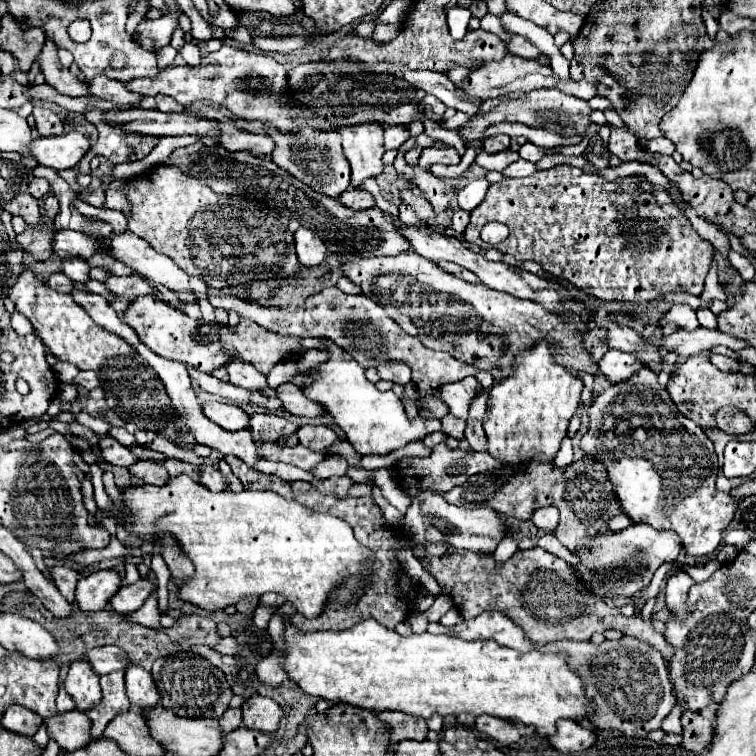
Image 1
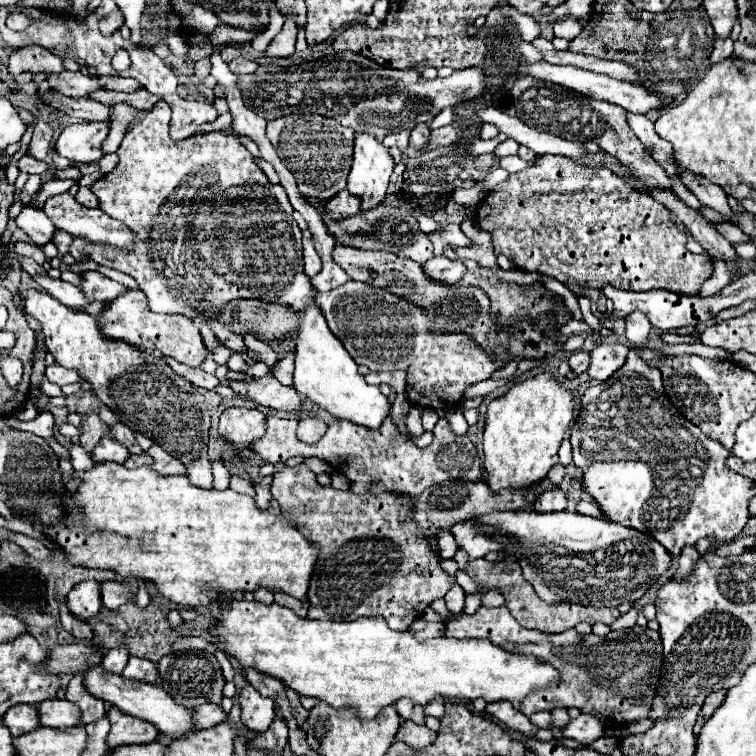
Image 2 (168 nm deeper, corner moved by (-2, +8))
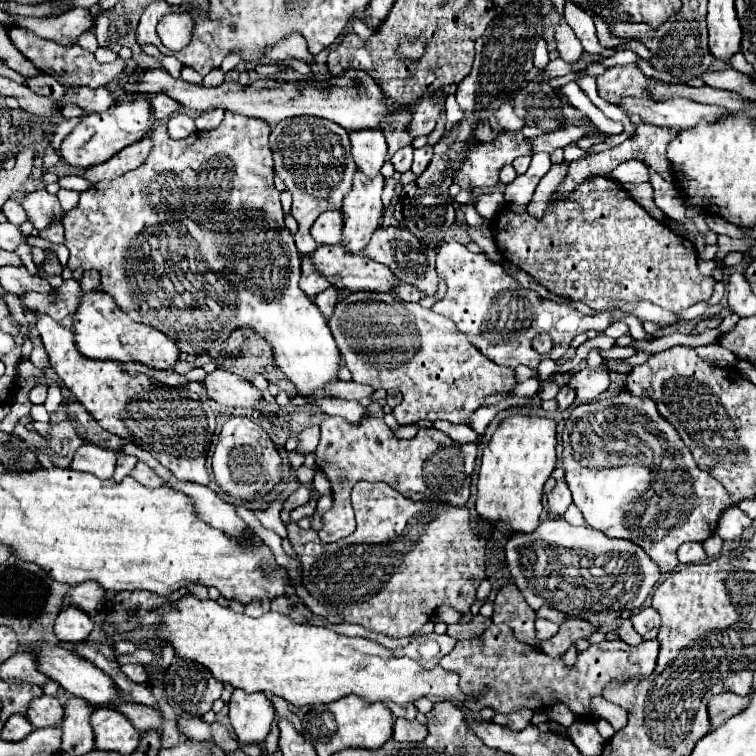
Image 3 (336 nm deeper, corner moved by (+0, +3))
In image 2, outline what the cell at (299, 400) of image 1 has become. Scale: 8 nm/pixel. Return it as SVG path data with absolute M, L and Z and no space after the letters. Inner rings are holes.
M266 374L252 382L232 380L230 388L238 394L246 394L256 404L270 406L276 410L300 410L302 406L302 398L296 388L280 384L272 374Z

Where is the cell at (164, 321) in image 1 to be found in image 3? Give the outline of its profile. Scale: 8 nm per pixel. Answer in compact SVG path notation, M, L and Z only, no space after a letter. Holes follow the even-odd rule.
M84 271L80 285L84 293L76 313L72 315L72 331L76 349L84 357L100 361L120 361L120 363L136 361L154 369L172 369L178 363L180 351L174 341L164 337L164 333L160 333L154 327L130 321L130 317L126 317L118 309L118 305L114 305L114 299L108 293L94 291L94 287L100 285L100 275L96 271Z

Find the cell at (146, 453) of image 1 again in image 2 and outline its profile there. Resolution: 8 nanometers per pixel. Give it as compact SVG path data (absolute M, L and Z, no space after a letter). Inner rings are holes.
M114 424L114 426L112 426L112 432L114 432L114 436L116 436L118 442L126 444L126 448L130 450L130 454L142 454L142 452L144 452L144 450L138 446L138 442L136 442L134 432L132 432L126 424Z

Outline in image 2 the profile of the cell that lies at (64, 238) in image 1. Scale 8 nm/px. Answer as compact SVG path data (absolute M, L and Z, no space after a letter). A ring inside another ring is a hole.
M24 206L16 218L16 224L30 236L34 244L40 244L40 246L48 244L56 232L54 222L44 214L42 208L36 208L36 206Z

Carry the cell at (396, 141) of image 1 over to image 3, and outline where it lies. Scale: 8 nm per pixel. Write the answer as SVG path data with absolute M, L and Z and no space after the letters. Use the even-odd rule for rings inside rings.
M404 147L404 149L400 149L398 153L394 153L394 157L392 157L392 165L394 165L394 169L398 171L398 173L404 173L404 171L408 171L410 169L410 165L412 165L412 147Z

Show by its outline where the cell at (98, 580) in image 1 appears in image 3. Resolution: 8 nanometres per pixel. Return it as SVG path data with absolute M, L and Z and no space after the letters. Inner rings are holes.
M62 609L54 623L54 635L62 643L78 643L86 641L94 623L86 613L78 613L78 609Z

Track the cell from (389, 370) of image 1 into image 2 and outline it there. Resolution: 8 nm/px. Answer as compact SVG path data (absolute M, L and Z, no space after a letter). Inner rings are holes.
M392 370L392 372L376 372L376 374L366 374L364 376L368 384L390 384L394 392L404 392L406 390L406 372L404 370Z

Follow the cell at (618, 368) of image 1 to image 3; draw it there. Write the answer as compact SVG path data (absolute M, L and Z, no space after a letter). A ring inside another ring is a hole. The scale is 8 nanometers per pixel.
M582 369L578 373L574 373L568 381L568 387L576 391L576 399L578 401L592 401L596 399L600 393L604 393L610 385L610 377L608 371L602 369Z

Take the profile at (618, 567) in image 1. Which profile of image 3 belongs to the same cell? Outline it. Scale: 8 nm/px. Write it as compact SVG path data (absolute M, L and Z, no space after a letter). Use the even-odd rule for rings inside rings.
M546 519L540 523L540 527L534 533L510 535L504 551L514 583L534 611L538 611L542 605L552 605L554 609L570 617L578 617L592 623L616 621L624 609L638 611L644 605L646 597L650 595L660 575L658 565L654 565L654 561L648 561L646 553L642 553L638 545L626 539L608 539L596 529L574 527L564 519L558 521Z

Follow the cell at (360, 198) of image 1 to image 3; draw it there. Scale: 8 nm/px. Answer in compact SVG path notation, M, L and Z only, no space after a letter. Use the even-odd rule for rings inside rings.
M326 211L310 229L312 237L320 245L338 245L342 237L342 215L340 211Z

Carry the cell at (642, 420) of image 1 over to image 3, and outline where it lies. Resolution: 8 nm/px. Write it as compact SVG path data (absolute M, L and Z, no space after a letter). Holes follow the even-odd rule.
M622 391L596 403L574 407L562 429L562 467L566 471L566 483L570 485L574 505L582 511L592 529L602 531L610 539L628 539L640 545L662 573L672 573L678 567L676 549L684 541L708 539L714 533L720 515L730 507L730 497L714 477L698 469L686 445L682 445L682 439L674 433L674 427L656 411L656 405L648 397L640 399L646 401L646 405L642 405L638 421L634 421L634 413L630 413L634 405L622 401ZM628 437L638 437L638 449L634 449L634 455L624 453L630 449Z

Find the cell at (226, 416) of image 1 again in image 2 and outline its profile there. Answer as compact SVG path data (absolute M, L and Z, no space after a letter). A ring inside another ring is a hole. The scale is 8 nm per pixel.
M226 408L220 416L220 434L238 448L250 448L252 440L258 440L264 434L264 420L266 416L256 408Z

